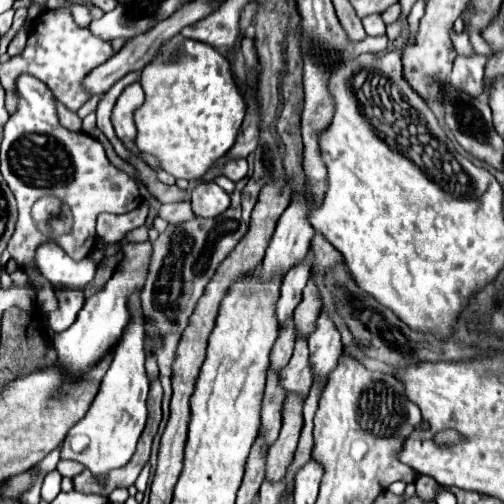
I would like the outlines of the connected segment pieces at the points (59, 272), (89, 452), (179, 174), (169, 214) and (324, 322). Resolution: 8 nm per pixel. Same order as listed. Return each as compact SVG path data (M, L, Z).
M44 242L36 248L36 264L46 280L54 286L70 286L70 288L84 288L96 274L96 262L84 258L74 262L66 252L52 242Z
M132 294L130 298L130 322L124 328L118 346L114 350L114 360L106 372L106 376L102 378L100 390L90 406L90 410L86 412L86 416L72 426L72 430L68 432L62 448L60 448L60 456L68 458L68 460L76 460L80 464L84 464L94 478L104 484L106 474L114 468L124 466L136 448L136 442L144 430L146 418L148 418L148 410L146 410L146 396L148 396L148 376L144 370L144 318L142 318L142 308L140 308L140 294Z
M176 34L162 46L162 54L142 70L140 82L146 92L146 100L134 114L138 128L136 146L140 152L160 158L162 170L166 170L174 178L196 180L220 156L224 156L228 148L232 148L244 120L246 102L234 84L230 62L216 48L200 44L196 40L186 40L184 36Z
M182 200L182 202L174 202L174 204L164 204L160 208L160 216L164 220L168 220L170 224L182 224L186 220L190 220L194 216L188 200Z
M326 310L320 312L316 320L316 332L312 332L308 344L310 344L312 372L328 376L336 368L336 362L342 354L342 342L340 332Z

